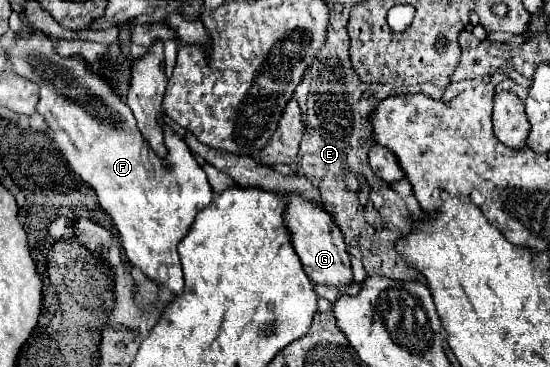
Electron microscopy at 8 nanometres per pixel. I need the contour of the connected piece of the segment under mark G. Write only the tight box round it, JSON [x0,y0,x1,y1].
[284,194,352,286]

